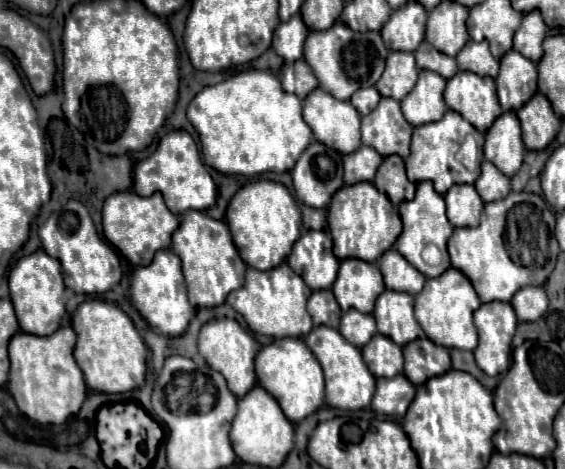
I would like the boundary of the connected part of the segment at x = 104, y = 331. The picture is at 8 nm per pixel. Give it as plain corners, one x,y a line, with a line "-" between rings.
97,298
85,300
73,312
71,324
77,334
75,360
85,374
87,388
105,394
121,394
135,390
145,382
147,346
131,318
117,304

